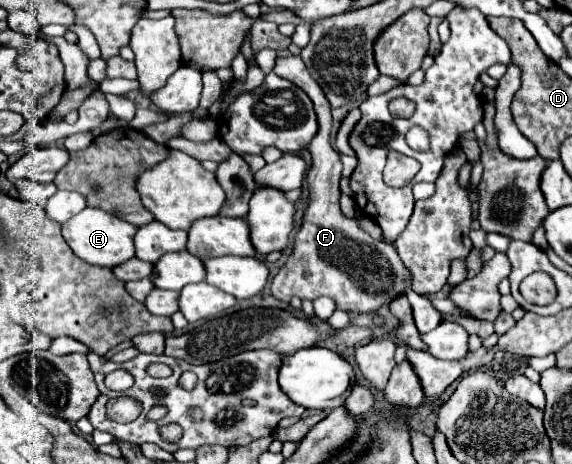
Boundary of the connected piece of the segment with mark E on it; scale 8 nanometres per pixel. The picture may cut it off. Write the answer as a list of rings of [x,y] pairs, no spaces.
[[[90,206],[84,208],[80,214],[76,214],[76,218],[70,218],[68,222],[62,224],[62,236],[78,258],[88,264],[106,266],[106,268],[114,268],[134,256],[132,240],[136,230],[138,230],[136,226],[124,222],[116,214],[108,214],[100,208],[90,208]]]

